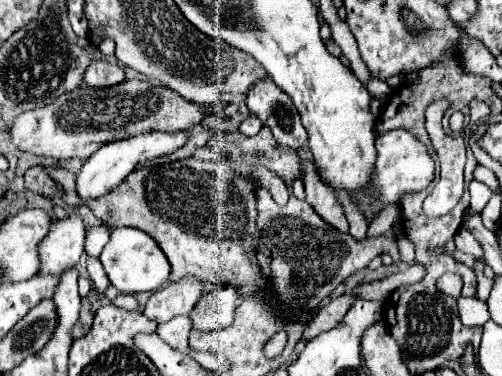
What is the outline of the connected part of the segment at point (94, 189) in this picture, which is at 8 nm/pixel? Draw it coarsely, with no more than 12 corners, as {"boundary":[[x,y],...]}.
{"boundary":[[148,131],[100,147],[76,177],[80,197],[112,191],[138,163],[184,147],[186,131]]}

